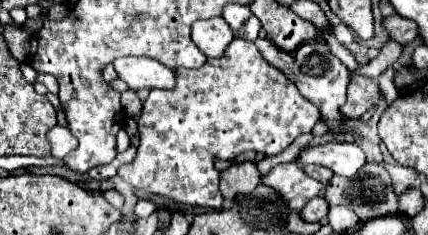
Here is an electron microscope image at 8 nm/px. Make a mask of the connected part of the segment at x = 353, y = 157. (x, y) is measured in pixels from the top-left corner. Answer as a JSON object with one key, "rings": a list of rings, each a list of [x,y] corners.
{"rings":[[[333,140],[329,144],[313,146],[313,148],[303,150],[299,154],[297,162],[301,166],[307,166],[307,164],[327,166],[327,168],[331,168],[339,176],[353,178],[367,164],[367,158],[365,158],[363,150],[357,144]]]}

